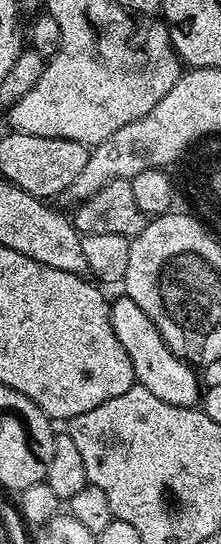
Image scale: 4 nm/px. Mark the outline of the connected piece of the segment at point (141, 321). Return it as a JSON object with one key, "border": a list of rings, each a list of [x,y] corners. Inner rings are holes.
{"border":[[[121,294],[120,299],[112,299],[110,303],[110,325],[114,325],[114,337],[122,341],[122,349],[130,357],[134,365],[136,383],[150,389],[154,397],[162,397],[170,405],[194,407],[202,399],[202,383],[196,380],[197,368],[191,363],[179,359],[166,345],[166,341],[158,333],[154,321],[134,305],[129,295]]]}

